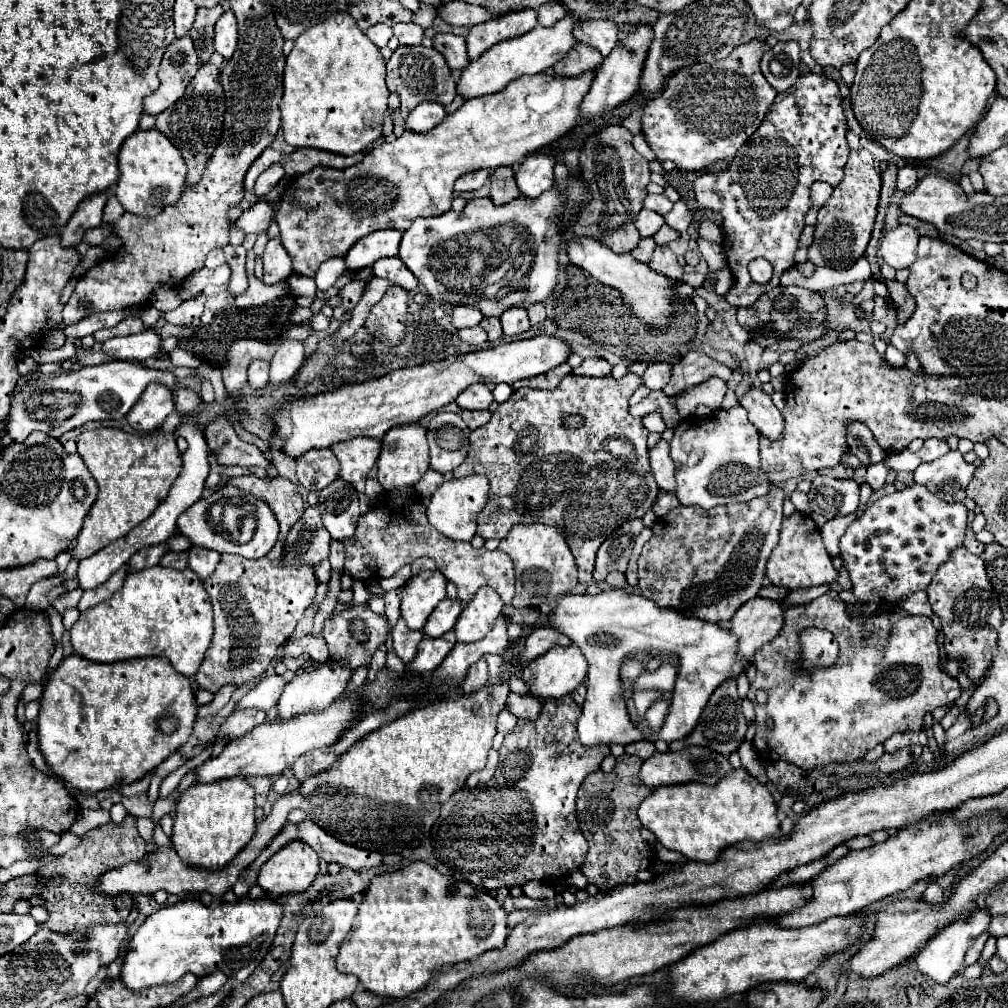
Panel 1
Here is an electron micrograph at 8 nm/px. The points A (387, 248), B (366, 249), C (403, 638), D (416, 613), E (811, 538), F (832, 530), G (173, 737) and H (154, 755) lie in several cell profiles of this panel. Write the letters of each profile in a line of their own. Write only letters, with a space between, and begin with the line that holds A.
A B
C
D
E
F
G H

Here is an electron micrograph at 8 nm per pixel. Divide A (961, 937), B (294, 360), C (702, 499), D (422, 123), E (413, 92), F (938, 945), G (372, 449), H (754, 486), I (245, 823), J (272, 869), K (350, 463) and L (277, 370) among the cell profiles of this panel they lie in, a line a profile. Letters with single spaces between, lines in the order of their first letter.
A F
B L
C H
D
E
G K
I
J

